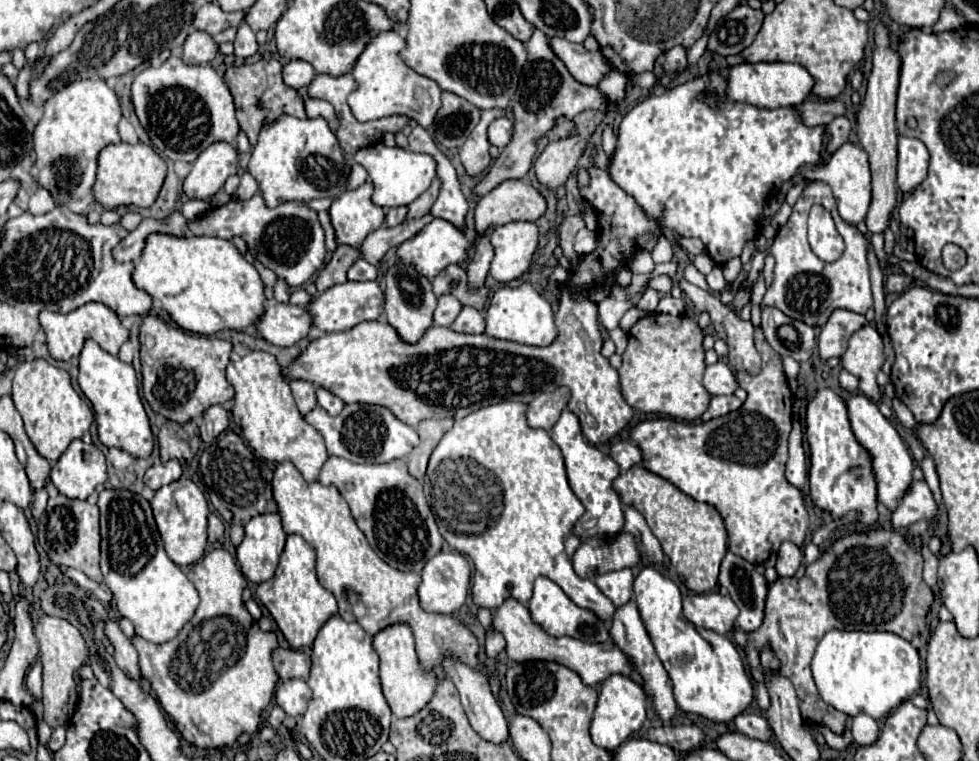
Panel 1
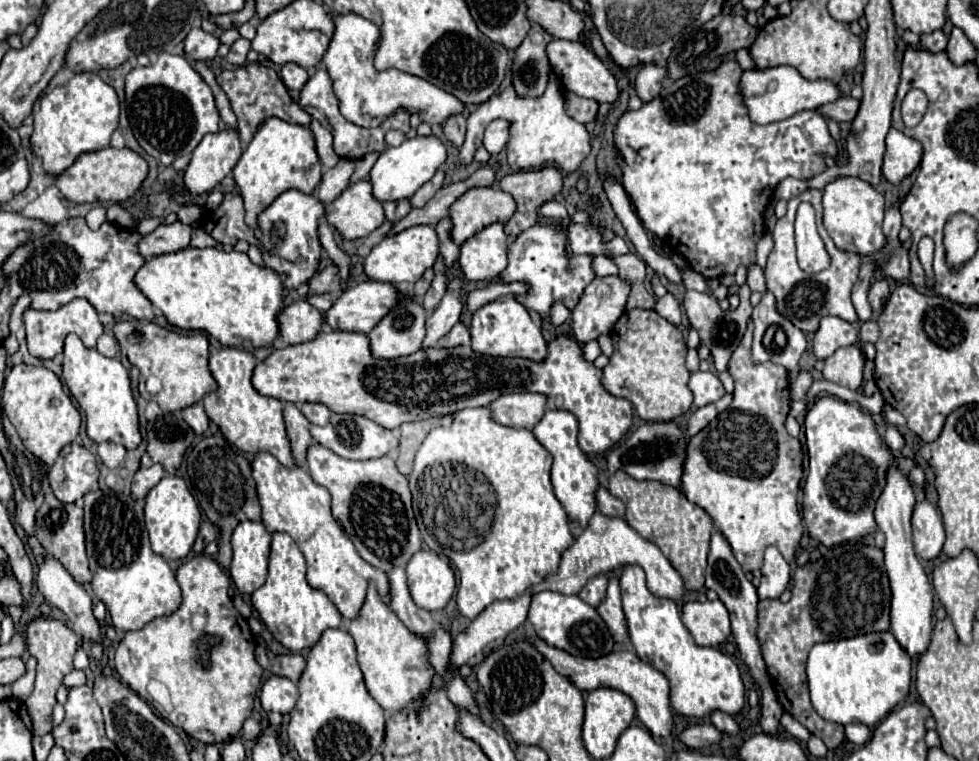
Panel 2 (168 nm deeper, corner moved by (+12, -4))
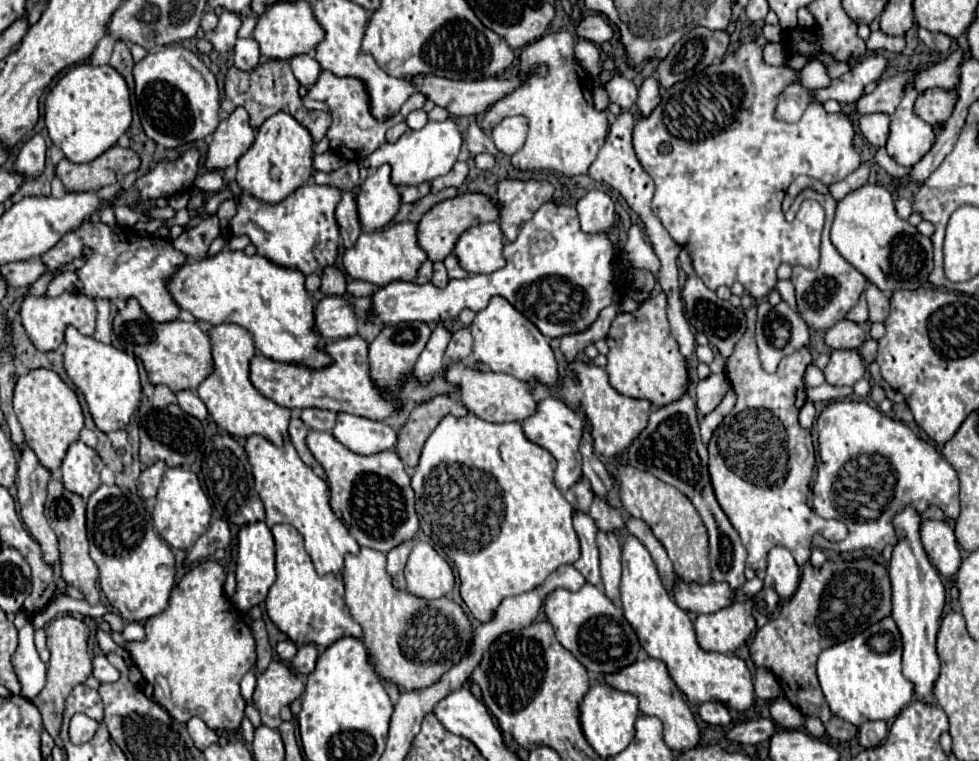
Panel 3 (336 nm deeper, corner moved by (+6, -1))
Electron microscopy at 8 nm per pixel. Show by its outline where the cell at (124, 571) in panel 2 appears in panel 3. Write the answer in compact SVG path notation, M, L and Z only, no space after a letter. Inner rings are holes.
M101 485L87 503L87 531L91 543L91 559L99 567L99 585L107 601L125 621L145 621L169 607L169 595L175 587L175 557L169 545L157 535L147 505L117 485Z

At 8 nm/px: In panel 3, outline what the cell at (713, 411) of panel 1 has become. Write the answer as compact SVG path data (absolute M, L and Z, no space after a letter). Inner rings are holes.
M731 389L725 397L723 397L723 401L709 413L709 415L705 415L703 419L701 419L701 439L703 439L703 443L707 445L709 443L709 439L711 439L711 433L715 431L715 427L723 421L723 417L733 409L733 405L735 405L735 399L737 399L737 395L735 395L735 391Z

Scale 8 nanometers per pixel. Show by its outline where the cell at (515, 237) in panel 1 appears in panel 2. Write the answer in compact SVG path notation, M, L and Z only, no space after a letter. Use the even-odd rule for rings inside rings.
M495 222L461 244L461 272L467 280L495 280L507 268L507 234Z

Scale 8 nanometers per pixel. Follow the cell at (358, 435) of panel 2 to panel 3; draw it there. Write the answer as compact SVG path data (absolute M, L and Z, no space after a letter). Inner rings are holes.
M349 413L337 415L337 423L331 433L339 443L357 455L375 455L393 449L397 443L397 431L391 425Z

